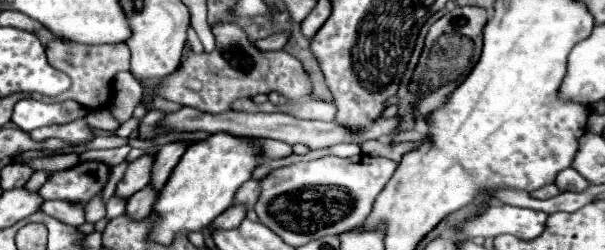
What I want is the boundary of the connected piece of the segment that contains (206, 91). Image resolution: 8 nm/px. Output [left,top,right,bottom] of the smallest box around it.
[142,24,312,114]

